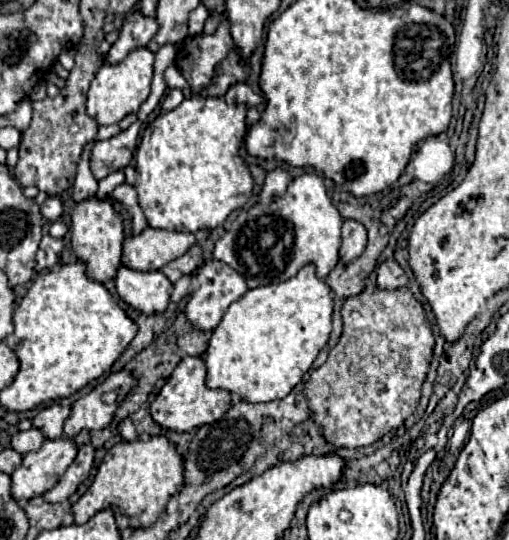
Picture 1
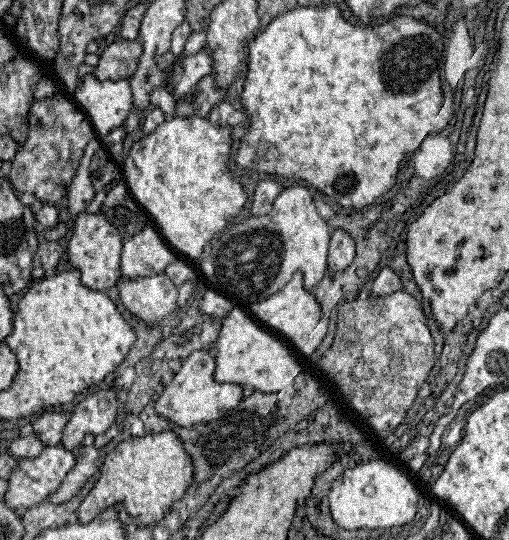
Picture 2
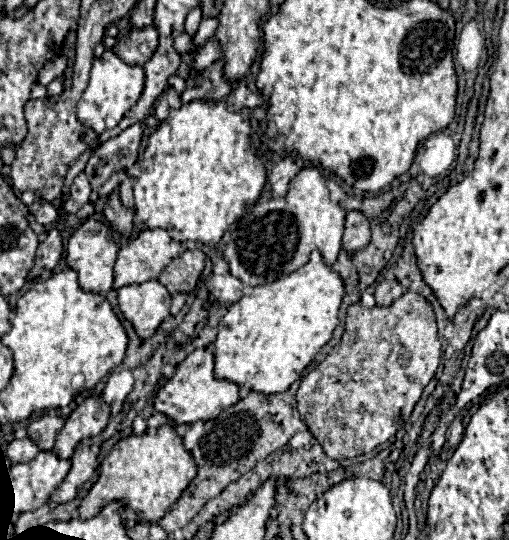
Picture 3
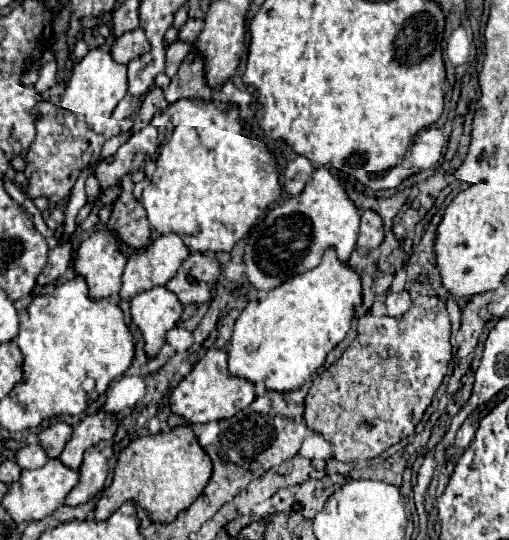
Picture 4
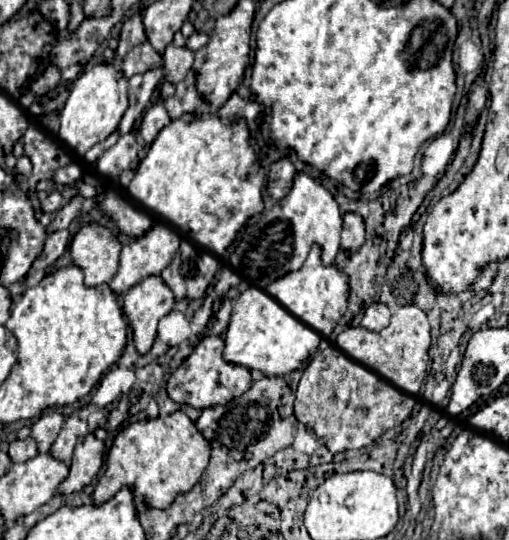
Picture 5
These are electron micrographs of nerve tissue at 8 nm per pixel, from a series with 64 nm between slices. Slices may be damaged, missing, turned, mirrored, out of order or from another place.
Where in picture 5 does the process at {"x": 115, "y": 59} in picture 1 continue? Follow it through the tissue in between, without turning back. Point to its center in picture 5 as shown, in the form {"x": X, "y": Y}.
{"x": 144, "y": 57}

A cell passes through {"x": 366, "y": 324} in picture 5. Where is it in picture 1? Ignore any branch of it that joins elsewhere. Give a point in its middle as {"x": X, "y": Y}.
{"x": 390, "y": 276}

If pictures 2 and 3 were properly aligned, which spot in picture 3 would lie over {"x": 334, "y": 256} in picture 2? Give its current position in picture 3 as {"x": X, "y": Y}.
{"x": 348, "y": 240}

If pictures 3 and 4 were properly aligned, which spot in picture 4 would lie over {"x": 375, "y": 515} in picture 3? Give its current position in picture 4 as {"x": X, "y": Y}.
{"x": 387, "y": 518}

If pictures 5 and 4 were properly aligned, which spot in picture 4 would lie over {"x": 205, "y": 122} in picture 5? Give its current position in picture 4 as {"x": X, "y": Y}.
{"x": 200, "y": 109}

